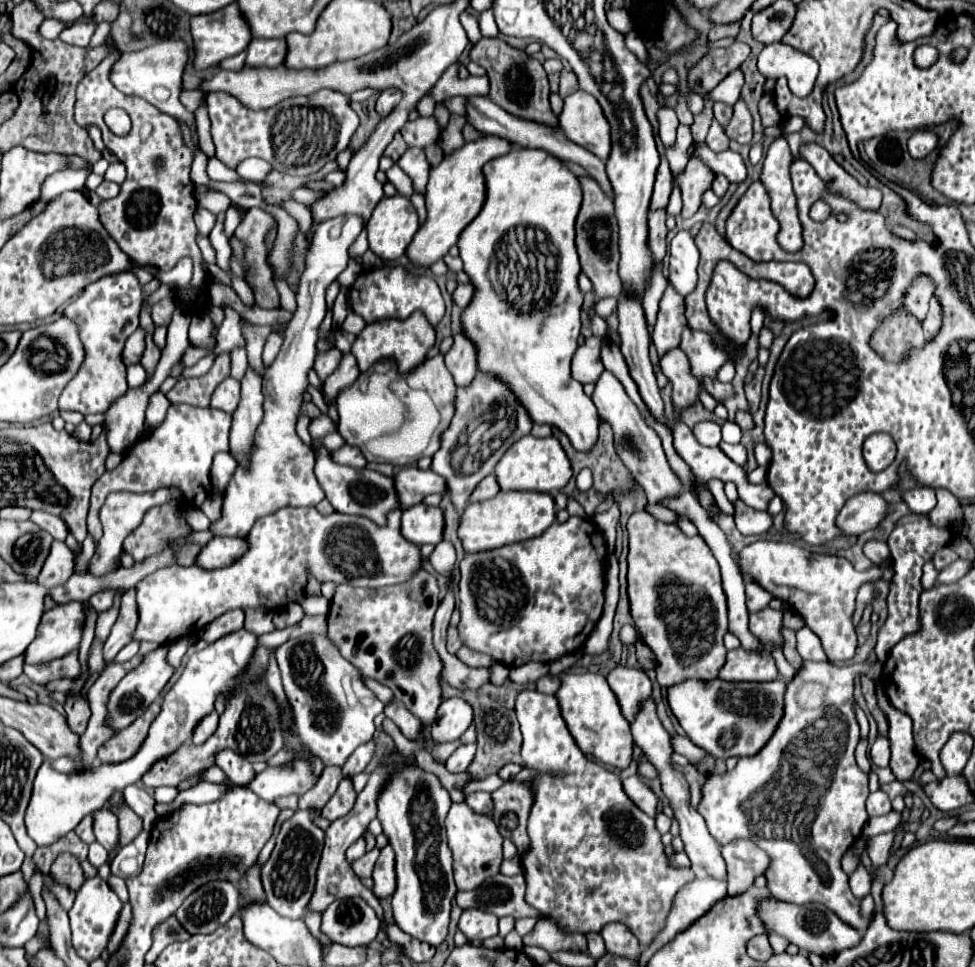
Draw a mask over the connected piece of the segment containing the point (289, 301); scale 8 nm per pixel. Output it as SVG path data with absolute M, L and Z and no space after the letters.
M275 279L274 284L280 296L281 308L290 311L292 314L296 310L296 296L290 289L285 279Z

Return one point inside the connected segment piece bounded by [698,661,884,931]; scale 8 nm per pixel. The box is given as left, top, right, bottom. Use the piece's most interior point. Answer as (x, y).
(753, 801)

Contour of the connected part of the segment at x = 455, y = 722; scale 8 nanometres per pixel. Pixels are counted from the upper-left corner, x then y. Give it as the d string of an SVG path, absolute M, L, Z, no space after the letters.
M462 697L442 701L438 719L432 725L432 737L436 743L458 739L472 723L472 707Z

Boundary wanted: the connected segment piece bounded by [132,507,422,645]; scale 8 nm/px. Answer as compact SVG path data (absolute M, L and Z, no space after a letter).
M284 507L264 515L246 537L248 551L230 567L204 571L198 565L172 565L146 575L136 587L138 625L132 639L168 645L184 635L198 635L202 627L230 609L282 609L302 599L308 571L318 581L360 581L360 587L368 589L406 583L414 571L422 569L422 555L418 545L402 537L400 517L402 511L392 511L388 523L378 527L364 517L318 515L314 507Z

